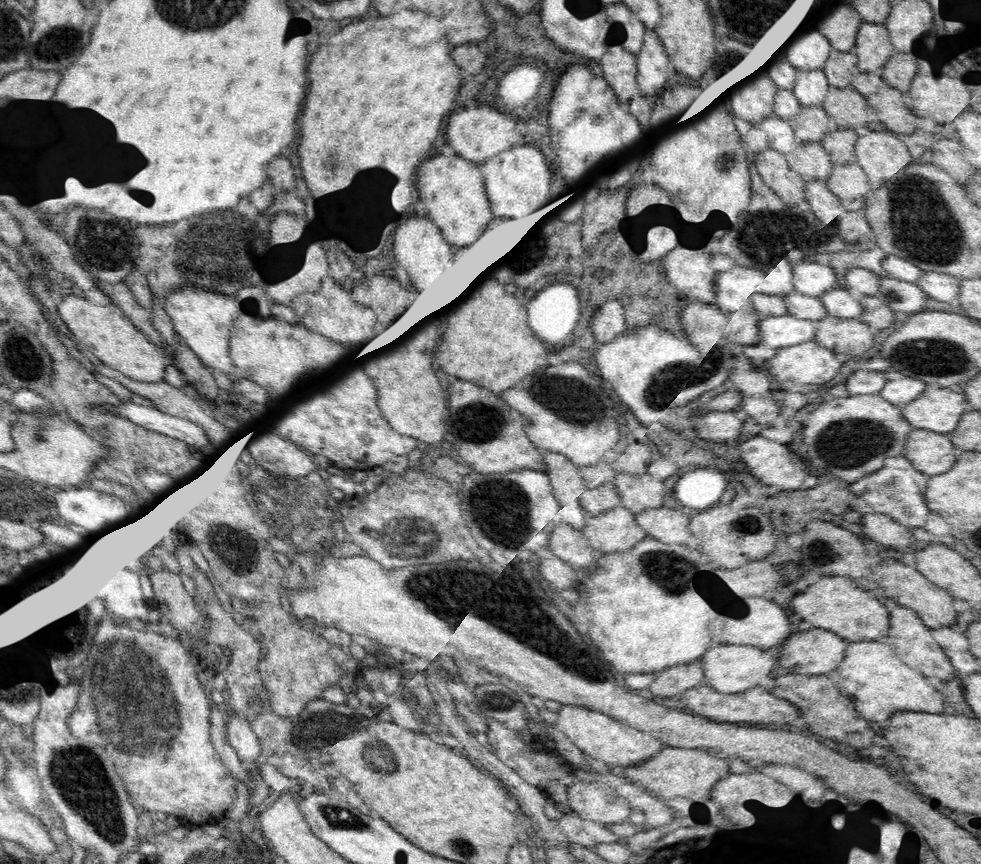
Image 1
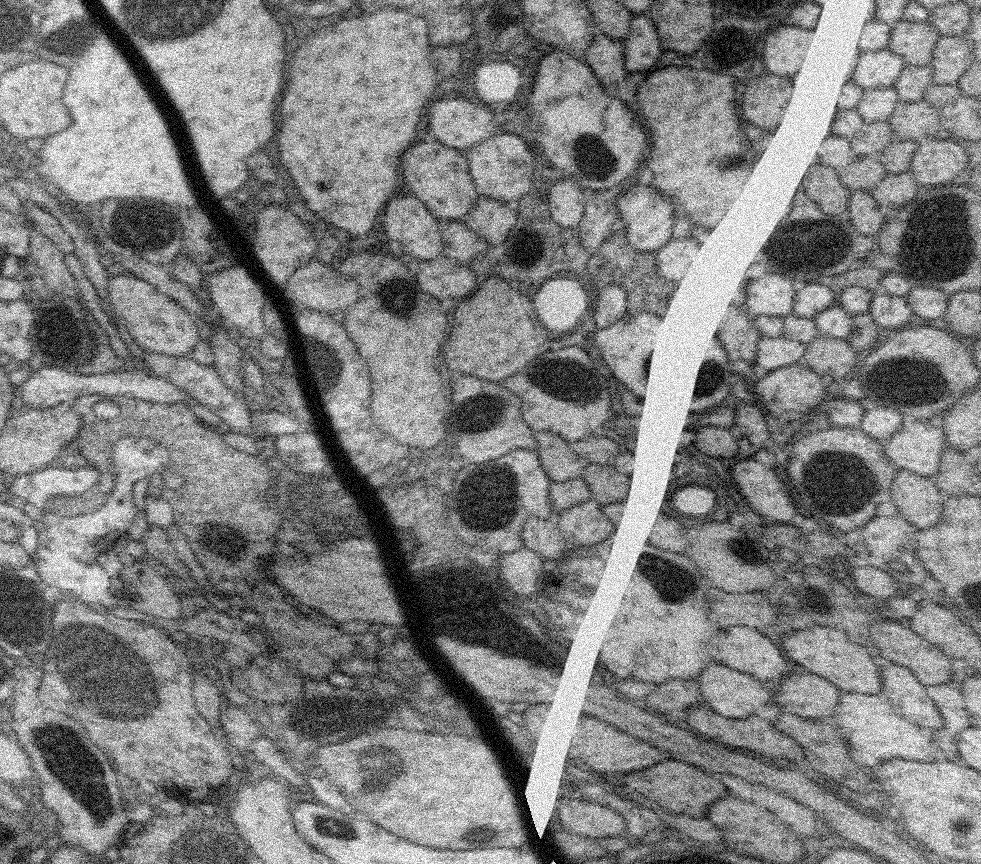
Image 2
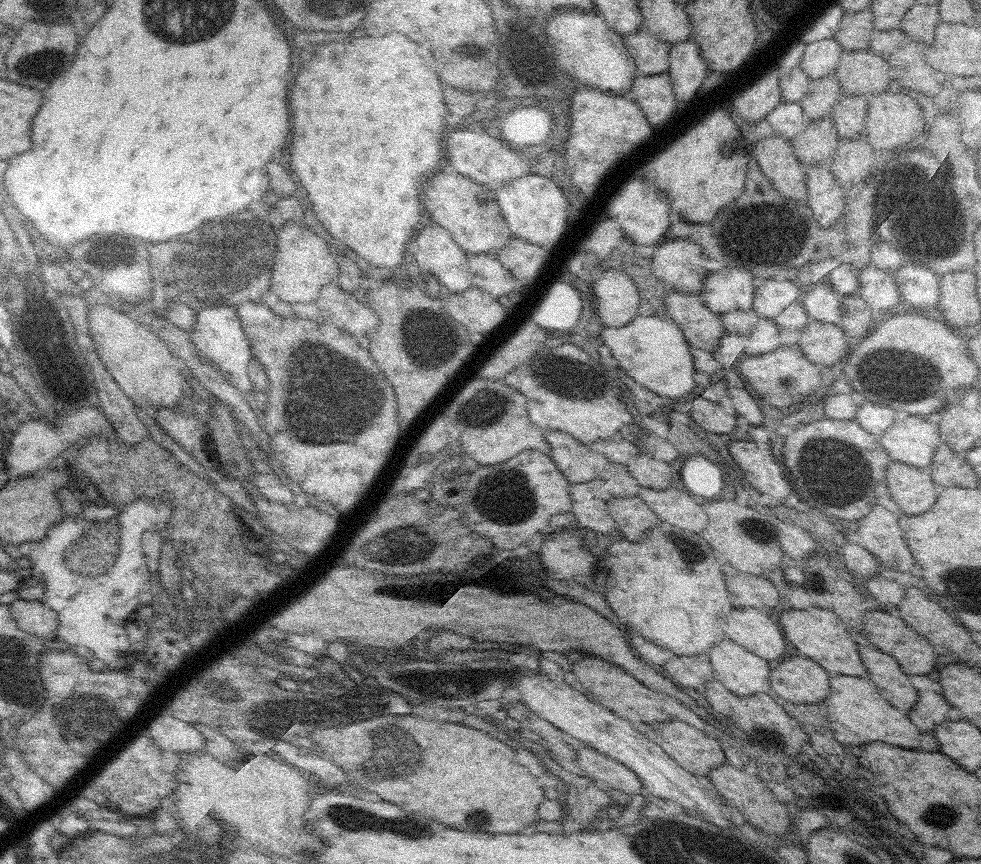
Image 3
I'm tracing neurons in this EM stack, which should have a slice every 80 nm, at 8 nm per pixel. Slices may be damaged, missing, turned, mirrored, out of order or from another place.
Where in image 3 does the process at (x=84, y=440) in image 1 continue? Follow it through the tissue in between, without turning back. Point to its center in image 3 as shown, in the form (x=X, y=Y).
(x=26, y=511)

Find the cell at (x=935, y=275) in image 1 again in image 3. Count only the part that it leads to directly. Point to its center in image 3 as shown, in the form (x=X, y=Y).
(x=916, y=285)

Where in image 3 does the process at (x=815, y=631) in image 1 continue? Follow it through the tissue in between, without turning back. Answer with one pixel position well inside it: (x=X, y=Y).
(x=801, y=680)

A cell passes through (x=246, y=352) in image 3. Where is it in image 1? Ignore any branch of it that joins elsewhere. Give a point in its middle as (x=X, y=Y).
(x=200, y=315)

